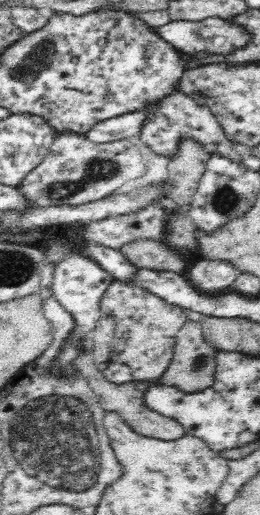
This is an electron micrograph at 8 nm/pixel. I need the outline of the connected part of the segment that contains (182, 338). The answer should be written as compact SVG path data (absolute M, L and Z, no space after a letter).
M188 320L176 335L176 345L172 363L156 382L162 385L176 386L186 393L194 393L213 384L215 378L218 351L203 336L202 326L198 322Z

